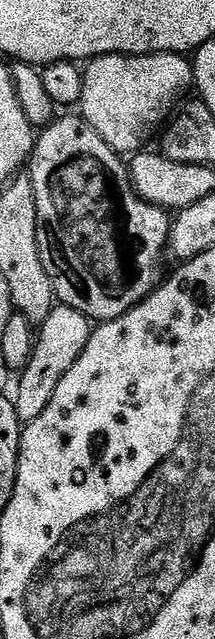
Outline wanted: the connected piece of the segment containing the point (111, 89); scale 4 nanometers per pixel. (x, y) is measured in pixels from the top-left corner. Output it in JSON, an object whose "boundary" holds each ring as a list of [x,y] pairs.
{"boundary":[[[99,55],[83,68],[84,84],[78,104],[82,118],[95,129],[98,137],[102,137],[102,141],[106,141],[106,145],[110,145],[112,151],[139,152],[145,146],[143,143],[165,126],[166,120],[181,102],[180,94],[193,86],[194,67],[186,60],[184,55]]]}

